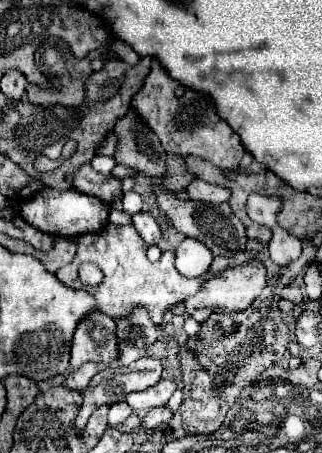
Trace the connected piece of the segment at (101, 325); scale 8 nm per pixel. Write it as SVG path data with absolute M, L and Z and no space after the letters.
M93 311L77 323L71 343L73 369L79 369L87 361L107 367L117 357L115 321L101 311Z

